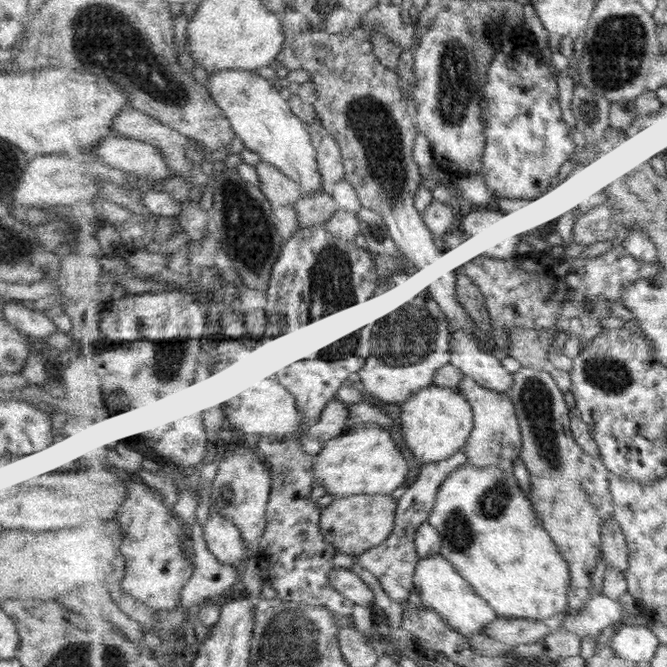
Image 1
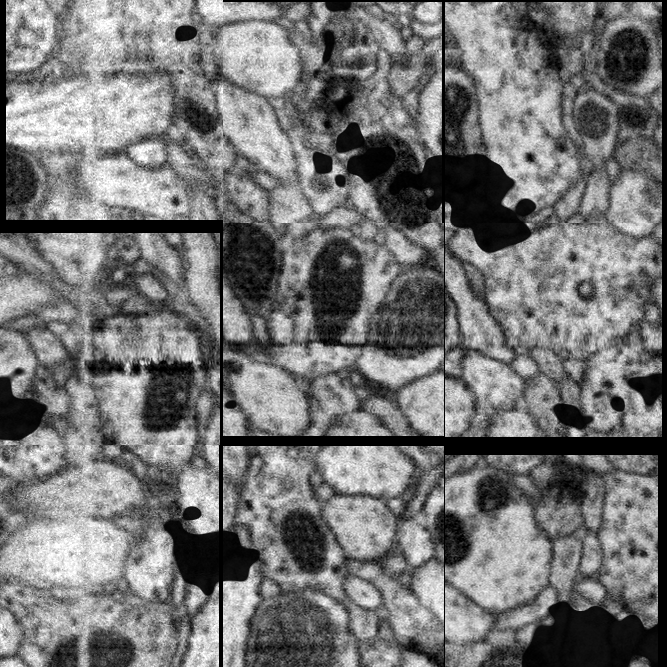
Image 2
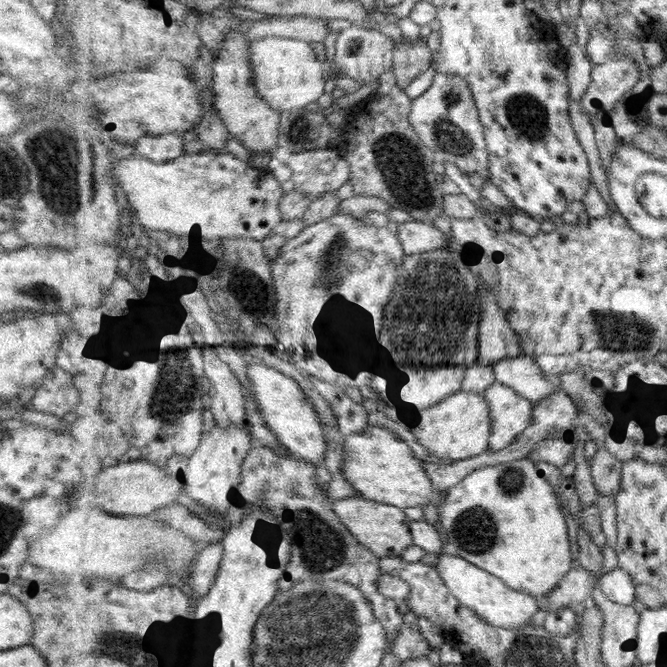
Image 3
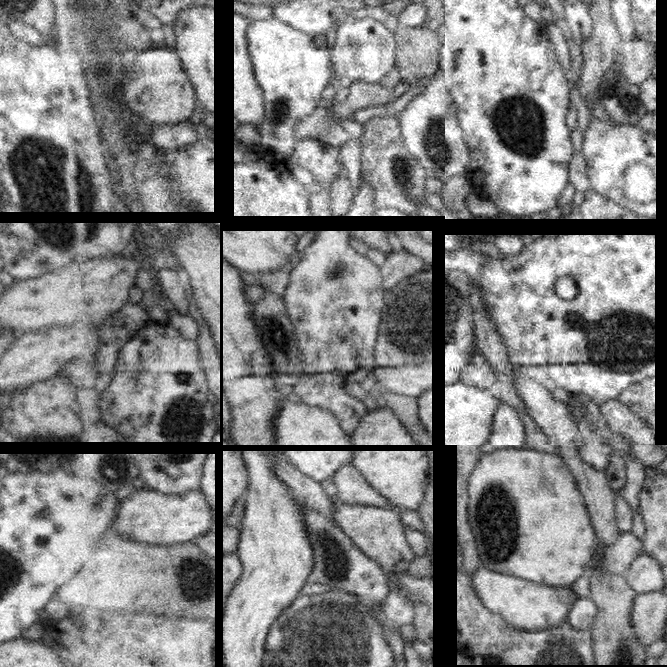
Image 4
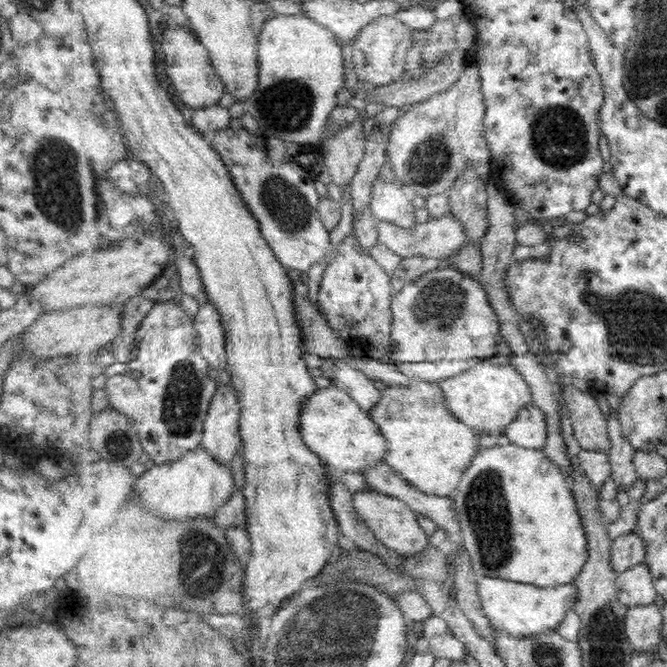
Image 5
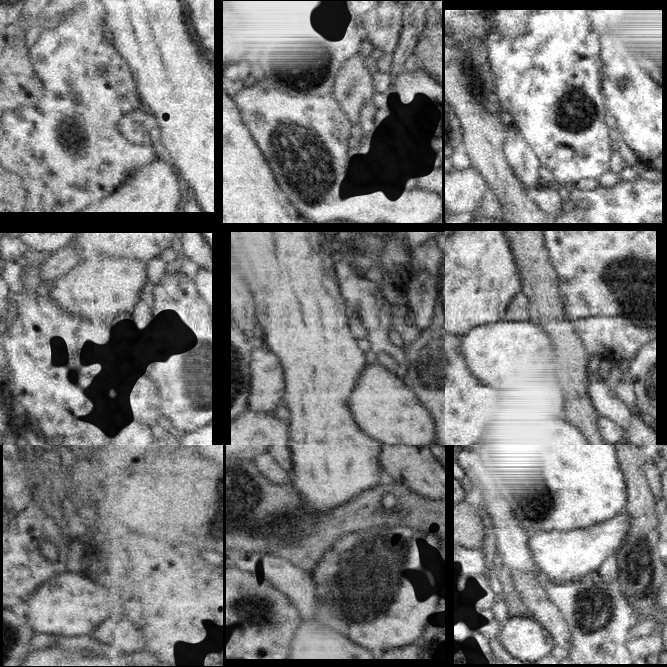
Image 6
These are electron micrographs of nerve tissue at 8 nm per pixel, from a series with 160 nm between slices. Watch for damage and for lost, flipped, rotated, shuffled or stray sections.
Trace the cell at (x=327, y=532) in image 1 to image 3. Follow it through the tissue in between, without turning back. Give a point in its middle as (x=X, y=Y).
(x=383, y=525)

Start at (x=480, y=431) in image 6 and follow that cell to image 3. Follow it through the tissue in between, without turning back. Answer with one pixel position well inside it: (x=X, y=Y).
(x=386, y=473)

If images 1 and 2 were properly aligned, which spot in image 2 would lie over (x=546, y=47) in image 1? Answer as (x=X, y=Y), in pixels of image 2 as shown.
(x=550, y=64)

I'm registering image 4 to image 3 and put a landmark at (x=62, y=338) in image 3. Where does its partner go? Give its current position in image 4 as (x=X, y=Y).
(x=55, y=356)

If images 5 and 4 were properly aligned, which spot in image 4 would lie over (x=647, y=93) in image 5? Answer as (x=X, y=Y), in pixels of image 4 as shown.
(x=615, y=88)

